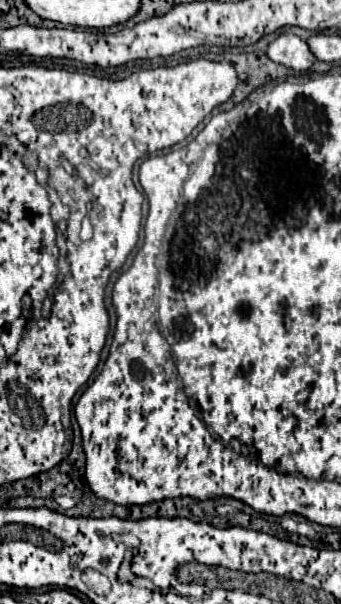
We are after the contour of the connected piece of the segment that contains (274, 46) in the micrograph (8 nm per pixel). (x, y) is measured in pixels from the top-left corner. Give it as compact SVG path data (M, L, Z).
M284 33L276 41L272 41L268 47L268 57L276 63L292 67L294 71L306 71L316 61L308 43L292 33Z

